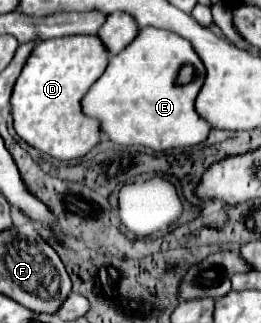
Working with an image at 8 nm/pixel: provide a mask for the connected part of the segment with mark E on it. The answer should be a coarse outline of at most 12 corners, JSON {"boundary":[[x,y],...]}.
{"boundary":[[146,26],[82,98],[120,146],[204,142],[204,64]]}

